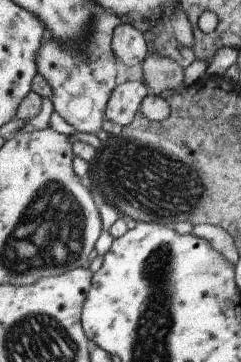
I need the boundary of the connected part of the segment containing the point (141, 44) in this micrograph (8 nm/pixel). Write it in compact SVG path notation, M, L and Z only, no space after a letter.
M120 23L113 30L110 51L127 68L143 63L149 54L149 45L141 32L129 23Z

